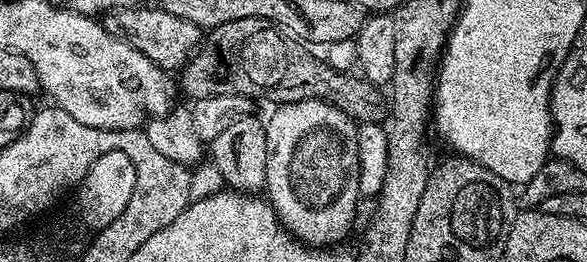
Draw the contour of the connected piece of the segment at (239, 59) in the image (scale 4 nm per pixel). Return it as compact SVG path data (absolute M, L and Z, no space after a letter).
M232 19L232 23L220 23L205 34L202 44L194 50L190 60L180 70L182 76L180 89L181 92L183 89L194 101L208 96L240 95L258 103L274 101L273 104L279 106L316 98L318 101L327 101L330 105L335 105L337 109L353 117L355 122L363 125L382 125L387 120L388 101L379 86L353 72L334 69L327 65L319 54L317 57L314 53L317 52L299 41L297 37L284 35L279 29L275 29L271 22L264 19Z

